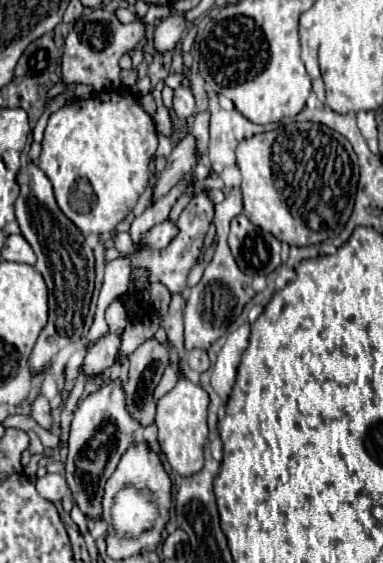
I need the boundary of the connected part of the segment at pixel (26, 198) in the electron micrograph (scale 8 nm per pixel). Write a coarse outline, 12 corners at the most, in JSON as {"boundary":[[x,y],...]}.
{"boundary":[[20,170],[16,220],[46,280],[48,324],[28,360],[44,372],[82,336],[94,254],[48,176]]}

